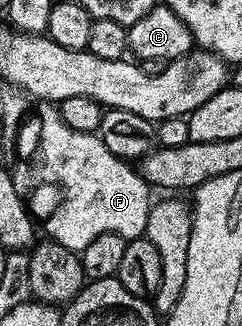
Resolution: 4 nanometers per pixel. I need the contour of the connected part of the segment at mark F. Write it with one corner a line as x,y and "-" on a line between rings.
48,108
42,117
39,153
54,169
60,170
58,182
63,189
59,210
47,218
47,237
62,244
62,248
77,252
83,252
90,240
106,232
114,232
129,240
141,237
148,223
148,212
154,205
154,198
148,195
150,187
143,176
133,167
131,170
125,159
114,156
103,144
97,145
97,150
92,146
85,150
72,150
64,158
66,127
59,109

